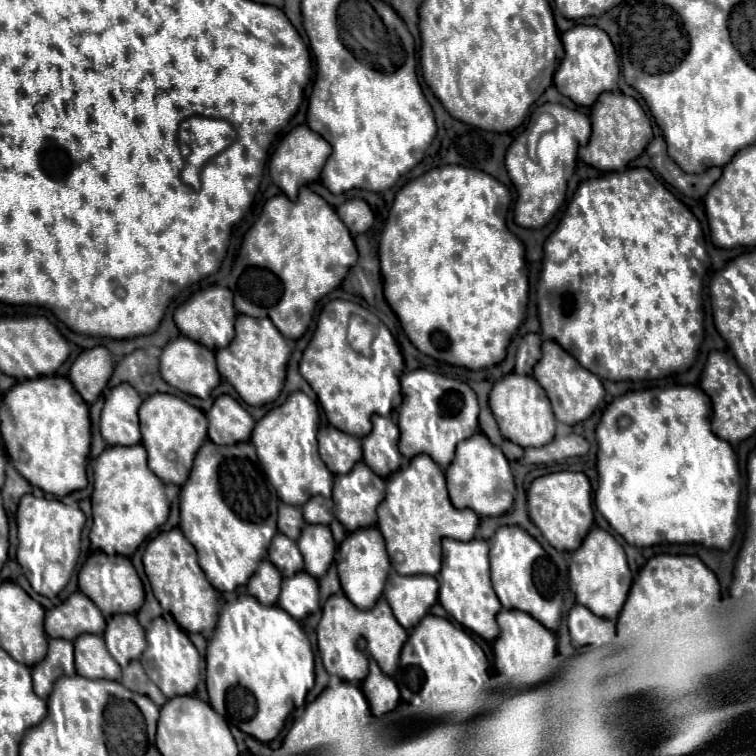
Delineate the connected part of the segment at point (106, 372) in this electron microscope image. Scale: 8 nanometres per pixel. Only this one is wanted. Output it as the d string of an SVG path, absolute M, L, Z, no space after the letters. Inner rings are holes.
M105 347L83 351L71 365L69 379L87 403L93 403L105 389L113 373L113 359Z

